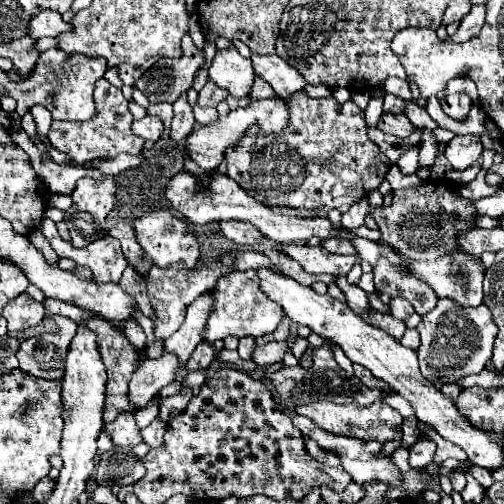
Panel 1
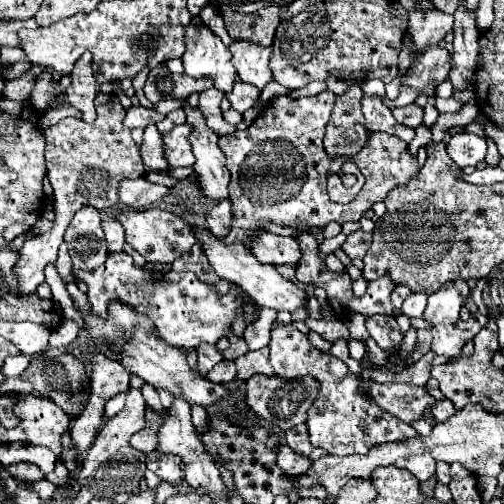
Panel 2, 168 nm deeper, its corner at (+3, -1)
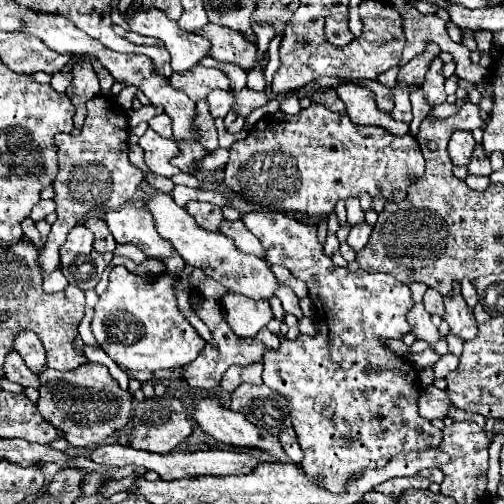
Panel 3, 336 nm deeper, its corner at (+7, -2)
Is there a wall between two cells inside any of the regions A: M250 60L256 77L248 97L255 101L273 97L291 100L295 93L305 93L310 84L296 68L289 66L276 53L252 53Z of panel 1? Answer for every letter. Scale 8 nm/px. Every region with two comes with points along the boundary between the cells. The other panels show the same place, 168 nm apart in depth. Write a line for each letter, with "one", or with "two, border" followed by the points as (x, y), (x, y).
A: two, border (256, 77), (260, 76), (265, 80), (271, 86), (276, 96)

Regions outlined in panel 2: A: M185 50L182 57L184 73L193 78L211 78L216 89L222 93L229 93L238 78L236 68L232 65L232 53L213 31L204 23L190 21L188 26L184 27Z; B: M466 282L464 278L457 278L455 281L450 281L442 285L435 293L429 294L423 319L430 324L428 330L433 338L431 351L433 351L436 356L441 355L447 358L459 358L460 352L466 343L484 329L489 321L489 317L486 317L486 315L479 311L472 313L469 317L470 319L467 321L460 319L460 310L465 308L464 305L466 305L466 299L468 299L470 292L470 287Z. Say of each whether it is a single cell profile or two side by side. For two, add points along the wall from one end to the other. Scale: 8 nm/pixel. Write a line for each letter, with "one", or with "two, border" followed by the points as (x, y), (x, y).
A: one
B: one

